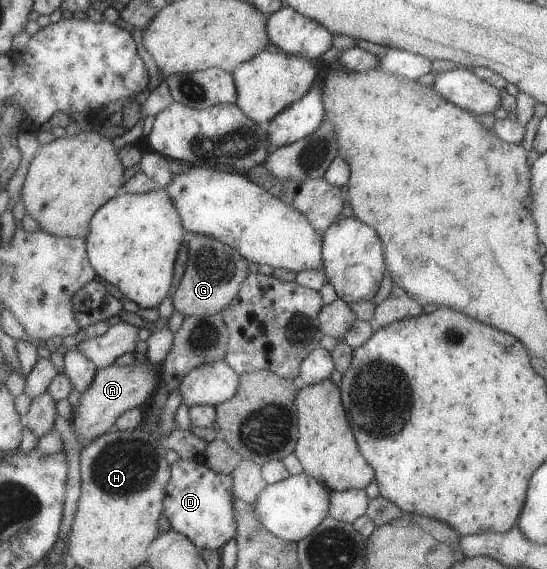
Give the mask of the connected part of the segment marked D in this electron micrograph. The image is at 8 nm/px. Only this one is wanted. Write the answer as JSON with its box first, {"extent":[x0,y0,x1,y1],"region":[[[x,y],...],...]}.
{"extent":[161,457,236,551],"region":[[[201,457],[179,458],[170,465],[170,474],[161,503],[171,529],[190,540],[198,551],[220,551],[223,544],[235,538],[236,534],[232,479],[228,475],[212,472]]]}

